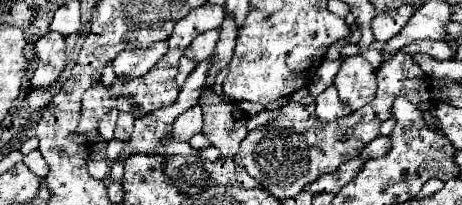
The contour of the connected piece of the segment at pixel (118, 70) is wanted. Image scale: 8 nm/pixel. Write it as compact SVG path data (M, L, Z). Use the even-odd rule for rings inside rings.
M167 40L155 42L149 48L123 50L113 60L113 70L119 78L135 78L149 72L149 68L167 52Z

